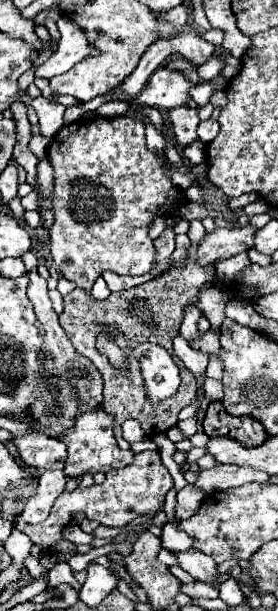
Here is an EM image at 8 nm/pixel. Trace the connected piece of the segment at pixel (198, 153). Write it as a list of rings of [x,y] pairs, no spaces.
[[[202,141],[192,143],[192,147],[188,147],[188,151],[184,151],[184,157],[192,165],[204,165],[206,163],[206,145]]]

